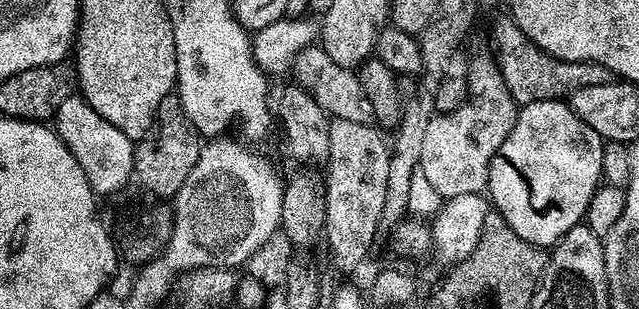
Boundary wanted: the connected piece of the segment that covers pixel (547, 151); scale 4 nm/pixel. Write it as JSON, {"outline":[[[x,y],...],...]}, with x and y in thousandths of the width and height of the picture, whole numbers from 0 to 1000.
{"outline":[[[879,320],[837,324],[817,340],[803,421],[797,421],[797,447],[784,460],[778,498],[768,515],[761,602],[767,657],[822,783],[845,796],[873,790],[890,744],[897,744],[917,702],[922,654],[941,605],[945,463],[934,421],[903,382],[892,333]]]}

